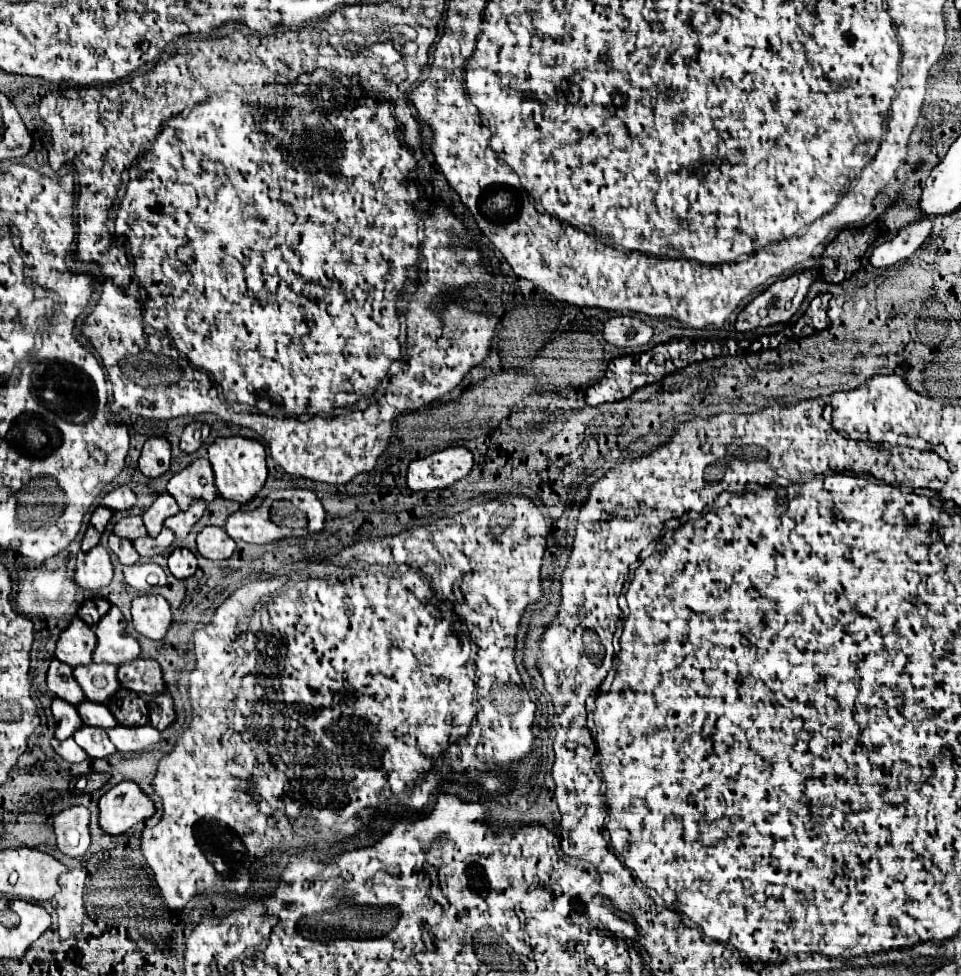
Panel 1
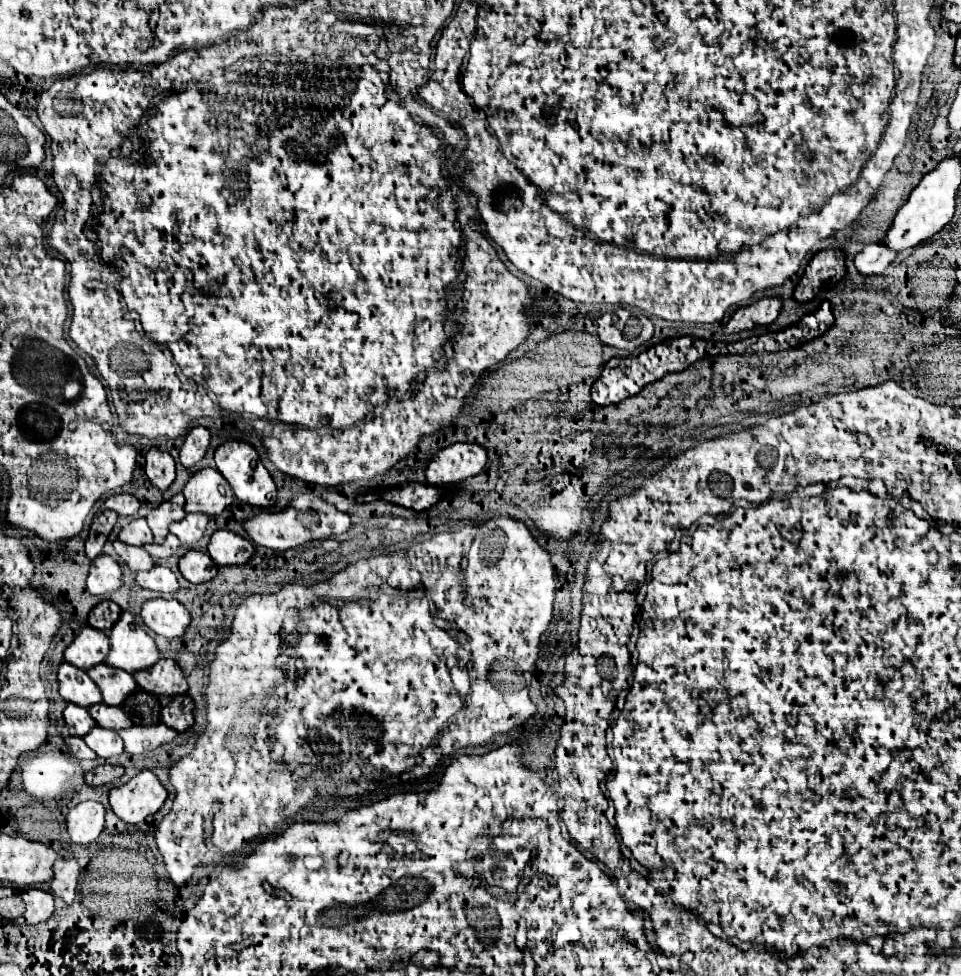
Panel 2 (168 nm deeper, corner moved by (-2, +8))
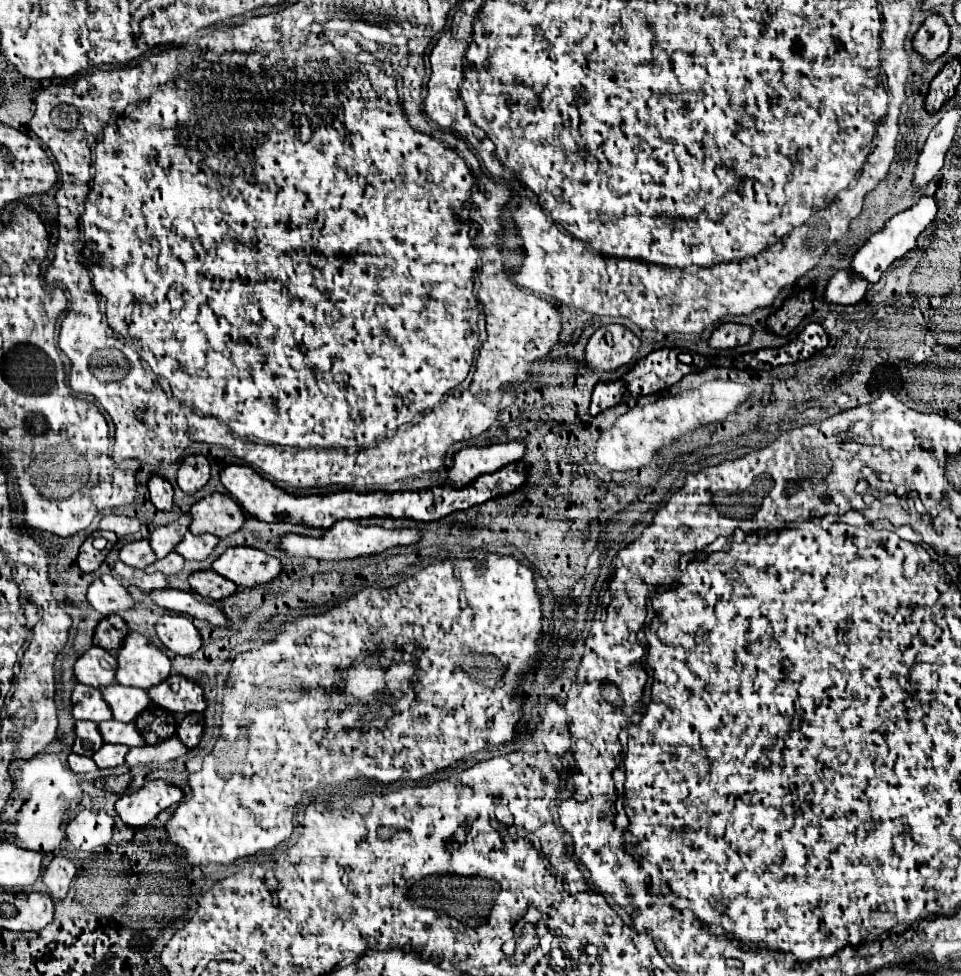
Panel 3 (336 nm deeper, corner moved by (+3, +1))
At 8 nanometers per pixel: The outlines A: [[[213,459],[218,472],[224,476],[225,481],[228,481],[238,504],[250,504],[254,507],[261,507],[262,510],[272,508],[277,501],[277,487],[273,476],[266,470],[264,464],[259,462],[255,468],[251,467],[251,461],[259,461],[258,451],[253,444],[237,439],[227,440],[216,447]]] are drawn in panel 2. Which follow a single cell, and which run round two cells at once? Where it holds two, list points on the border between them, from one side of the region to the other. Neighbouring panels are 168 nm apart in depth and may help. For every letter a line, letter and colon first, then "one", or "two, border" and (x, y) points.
A: one

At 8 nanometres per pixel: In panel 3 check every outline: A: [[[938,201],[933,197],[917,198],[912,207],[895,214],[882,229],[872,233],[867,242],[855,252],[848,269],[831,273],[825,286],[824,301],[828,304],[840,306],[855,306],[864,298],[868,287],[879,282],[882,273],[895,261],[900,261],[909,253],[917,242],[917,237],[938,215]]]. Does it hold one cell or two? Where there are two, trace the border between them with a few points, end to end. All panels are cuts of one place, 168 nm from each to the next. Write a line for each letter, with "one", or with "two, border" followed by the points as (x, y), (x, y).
A: two, border (847, 269), (858, 276), (869, 286)

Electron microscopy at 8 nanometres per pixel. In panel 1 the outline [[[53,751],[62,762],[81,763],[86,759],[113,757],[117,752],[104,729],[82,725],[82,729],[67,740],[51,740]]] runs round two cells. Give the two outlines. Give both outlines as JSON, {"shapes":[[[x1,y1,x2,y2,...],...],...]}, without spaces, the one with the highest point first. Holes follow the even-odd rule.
{"shapes":[[[82,725,82,729,73,734,73,738,79,749,84,750,91,760,111,758,117,752,104,729,95,729,93,726]],[[53,738,51,740,53,751,59,756,62,762,66,763,81,763,89,759,88,754,84,750,79,749,78,744,74,741,74,738,68,738,67,740,58,740]]]}

